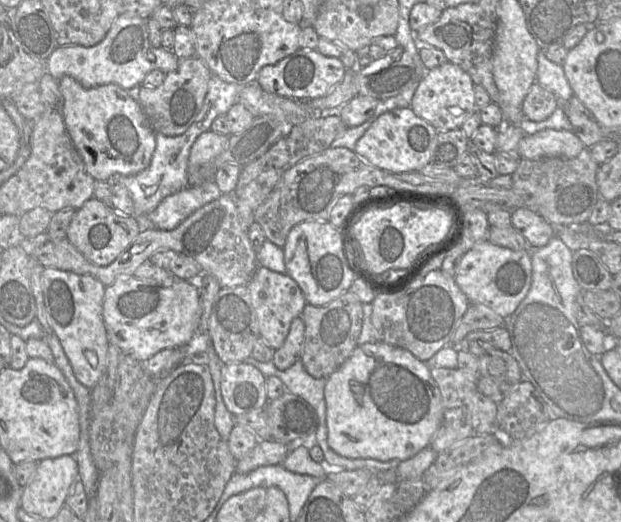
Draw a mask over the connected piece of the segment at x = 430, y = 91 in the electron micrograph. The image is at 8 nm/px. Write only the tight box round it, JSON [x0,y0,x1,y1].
[410,62,479,131]

